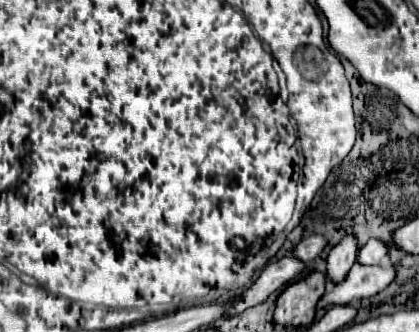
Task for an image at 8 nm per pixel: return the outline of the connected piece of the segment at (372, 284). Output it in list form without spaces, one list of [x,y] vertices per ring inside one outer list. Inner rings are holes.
[[[354,263],[340,285],[330,287],[324,299],[334,305],[346,305],[356,299],[366,299],[386,289],[396,279],[394,265],[362,265]]]

